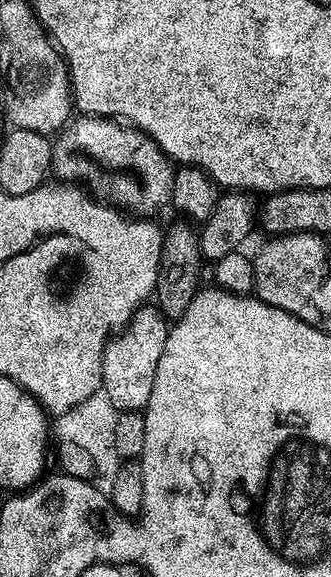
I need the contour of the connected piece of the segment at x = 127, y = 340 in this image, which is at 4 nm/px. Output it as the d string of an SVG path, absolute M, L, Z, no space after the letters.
M147 304L135 314L125 332L111 341L106 347L104 368L102 369L102 389L106 390L112 404L119 412L142 412L152 396L152 380L156 380L156 366L160 364L160 352L164 352L164 344L168 333L167 319L163 318L162 311L153 305Z

